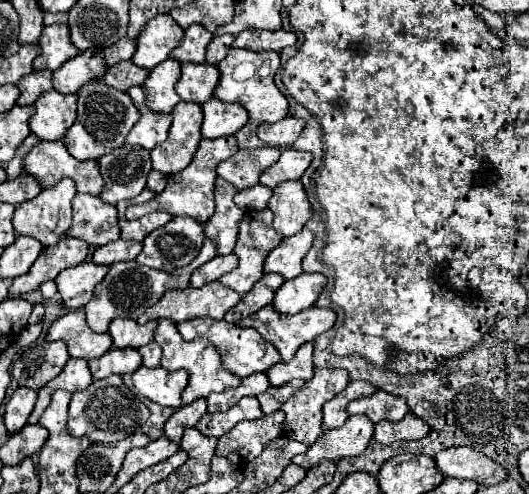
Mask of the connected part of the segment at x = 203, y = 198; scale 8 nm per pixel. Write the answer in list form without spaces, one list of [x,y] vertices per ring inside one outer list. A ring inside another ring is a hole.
[[[235,136],[231,138],[215,138],[215,140],[201,140],[199,142],[199,150],[195,152],[195,158],[191,160],[191,164],[169,176],[167,180],[167,188],[163,192],[157,194],[157,198],[153,198],[151,202],[145,202],[145,204],[139,204],[139,206],[129,206],[127,208],[127,218],[129,220],[135,220],[135,218],[141,218],[149,212],[167,212],[171,216],[191,216],[193,220],[197,220],[199,224],[203,224],[211,214],[213,214],[213,184],[215,184],[215,168],[219,162],[231,158],[235,152],[237,152],[237,142],[235,142]]]

